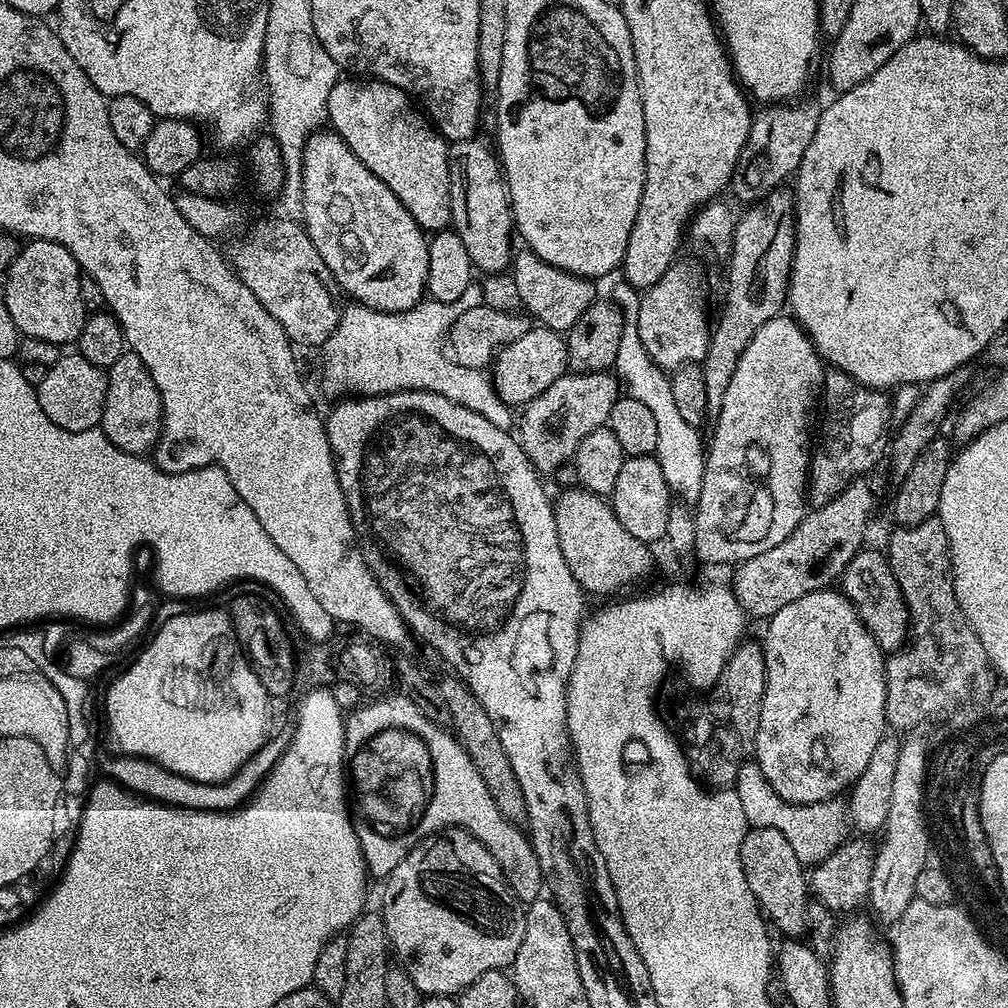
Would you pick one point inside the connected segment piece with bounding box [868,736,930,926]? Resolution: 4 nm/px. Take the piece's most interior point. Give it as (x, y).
(898, 858)

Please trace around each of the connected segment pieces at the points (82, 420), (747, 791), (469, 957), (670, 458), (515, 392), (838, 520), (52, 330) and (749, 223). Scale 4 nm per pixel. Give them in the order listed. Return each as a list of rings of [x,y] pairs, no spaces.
[[[64,354],[55,365],[49,367],[46,378],[42,378],[36,388],[36,397],[42,410],[46,410],[46,418],[50,418],[50,422],[62,426],[62,430],[77,432],[99,425],[104,413],[107,389],[108,373],[105,369],[94,366],[94,362],[85,356]]]
[[[754,762],[742,766],[734,787],[741,799],[741,807],[745,811],[749,827],[780,830],[804,866],[820,864],[853,835],[854,829],[845,795],[831,796],[816,804],[788,803],[775,793],[761,768]]]
[[[446,828],[415,844],[383,884],[382,915],[395,963],[410,974],[410,982],[425,997],[455,997],[482,974],[507,969],[518,954],[518,946],[522,946],[522,934],[526,934],[525,905],[512,893],[490,850],[464,828]]]
[[[642,350],[625,359],[624,376],[622,384],[627,395],[638,398],[651,410],[658,429],[658,446],[654,453],[658,466],[662,466],[662,474],[666,477],[668,489],[672,491],[673,497],[685,505],[695,505],[702,494],[702,478],[704,477],[704,458],[706,455],[706,444],[700,441],[700,428],[690,426],[690,422],[684,421],[678,405],[674,403],[674,390],[669,373],[658,367]]]
[[[534,326],[526,334],[522,334],[522,338],[517,338],[515,342],[510,342],[510,346],[506,346],[497,354],[490,368],[490,379],[503,404],[523,406],[530,403],[534,398],[538,398],[538,394],[542,394],[542,390],[546,390],[546,386],[558,382],[558,378],[568,371],[567,339],[552,328]]]
[[[861,478],[850,482],[830,502],[812,510],[816,512],[809,511],[804,515],[794,534],[786,538],[786,542],[778,542],[774,550],[766,550],[766,554],[758,554],[735,565],[733,572],[736,573],[733,574],[732,580],[730,579],[730,587],[732,593],[736,595],[736,601],[742,605],[749,617],[771,618],[775,612],[782,610],[782,606],[790,606],[790,602],[798,602],[798,598],[806,594],[831,589],[839,581],[846,566],[865,543],[864,531],[867,530],[868,523],[876,512],[876,488],[870,481],[871,479]]]
[[[32,240],[25,243],[2,280],[10,318],[14,318],[20,333],[59,346],[75,345],[86,319],[80,289],[81,275],[78,261],[58,242]]]
[[[776,188],[764,199],[747,205],[732,231],[732,250],[726,257],[728,289],[724,292],[724,317],[717,324],[715,321],[702,361],[708,416],[712,418],[722,410],[722,398],[726,398],[726,386],[734,378],[742,350],[750,346],[750,338],[762,330],[767,320],[781,315],[788,298],[788,279],[792,277],[792,255],[796,249],[796,198],[786,189]]]

